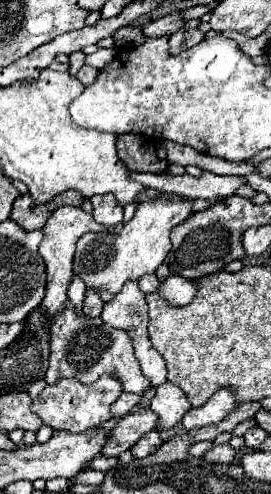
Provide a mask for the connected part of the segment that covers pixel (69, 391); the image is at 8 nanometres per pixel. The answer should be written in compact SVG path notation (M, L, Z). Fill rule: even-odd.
M113 374L99 376L95 384L81 384L75 378L63 378L55 384L47 384L43 392L33 398L31 410L53 430L67 430L67 432L85 432L89 428L97 428L103 422L111 420L111 404L123 392L123 384Z

